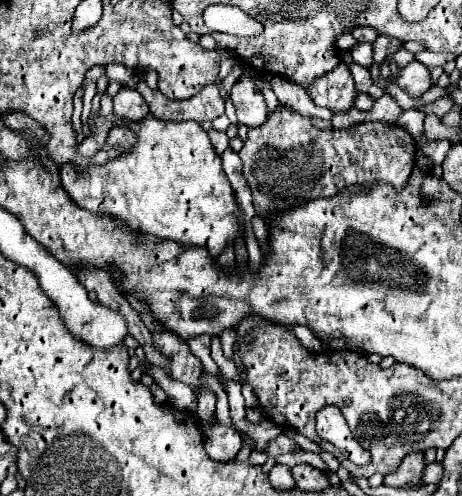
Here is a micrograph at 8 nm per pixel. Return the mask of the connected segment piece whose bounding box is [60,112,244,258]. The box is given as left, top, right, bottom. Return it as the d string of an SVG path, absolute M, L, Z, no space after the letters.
M96 112L92 120L94 120L94 128L78 146L80 156L92 158L98 152L98 148L106 142L108 130L114 124L128 126L136 134L136 144L132 152L124 152L118 158L112 158L104 166L88 166L84 172L76 172L72 164L60 166L62 186L80 208L108 212L116 218L122 218L132 230L140 230L140 232L158 236L162 240L174 240L180 244L204 244L212 254L212 258L220 256L220 252L226 248L228 242L234 242L244 218L236 204L236 196L230 188L230 182L222 170L222 160L212 150L208 134L202 130L200 124L164 122L154 118L152 114L148 114L138 122L126 122L126 120L120 120L114 112L110 112L108 116L102 116L100 112Z

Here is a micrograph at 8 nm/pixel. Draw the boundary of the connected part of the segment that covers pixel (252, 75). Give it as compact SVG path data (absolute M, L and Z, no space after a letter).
M246 70L230 90L238 122L244 122L248 128L264 124L266 118L266 102L262 92L256 88L256 80L258 72Z

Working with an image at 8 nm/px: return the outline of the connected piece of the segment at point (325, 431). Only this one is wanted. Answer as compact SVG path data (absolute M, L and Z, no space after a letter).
M324 406L324 410L316 414L316 434L322 440L332 442L354 464L368 462L368 452L360 450L360 444L352 438L348 424L336 406Z

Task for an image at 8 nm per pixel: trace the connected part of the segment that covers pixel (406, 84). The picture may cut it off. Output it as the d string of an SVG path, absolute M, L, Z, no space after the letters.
M414 60L398 72L398 76L394 78L394 84L400 86L412 98L420 98L432 86L432 78L430 78L428 68Z

